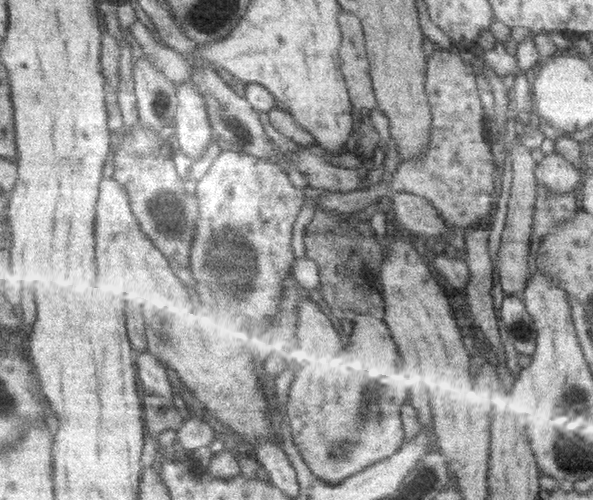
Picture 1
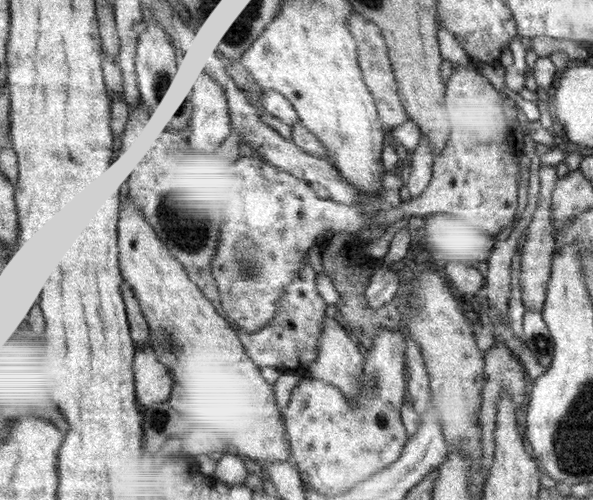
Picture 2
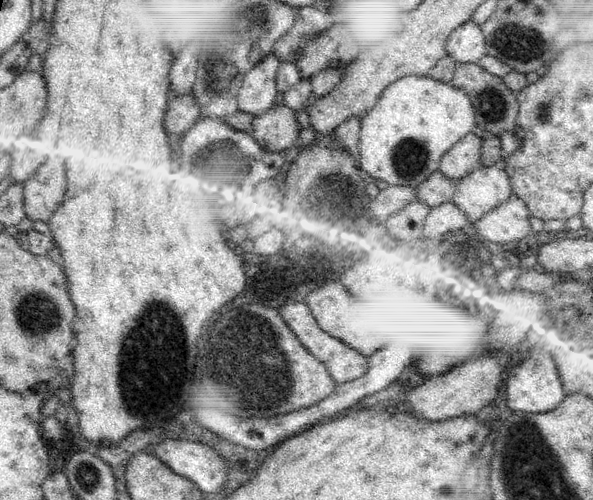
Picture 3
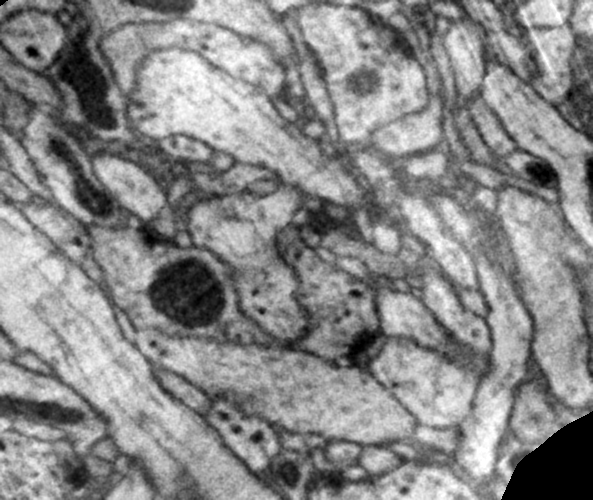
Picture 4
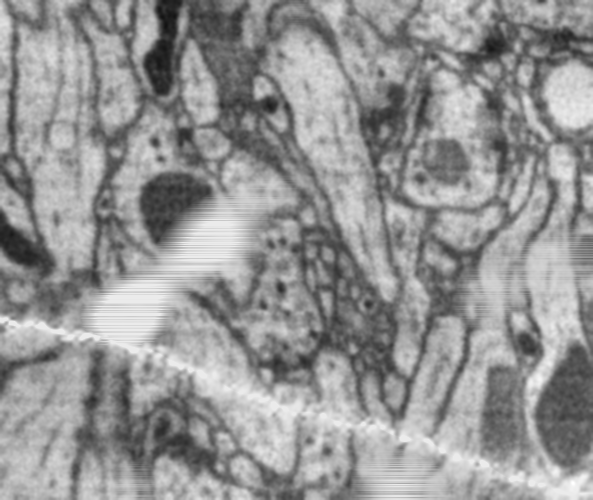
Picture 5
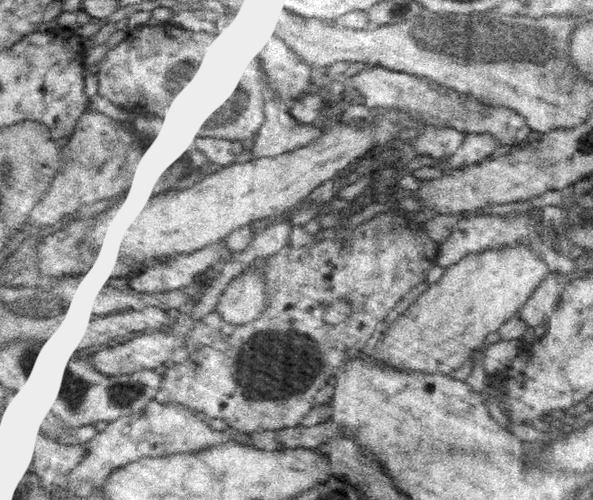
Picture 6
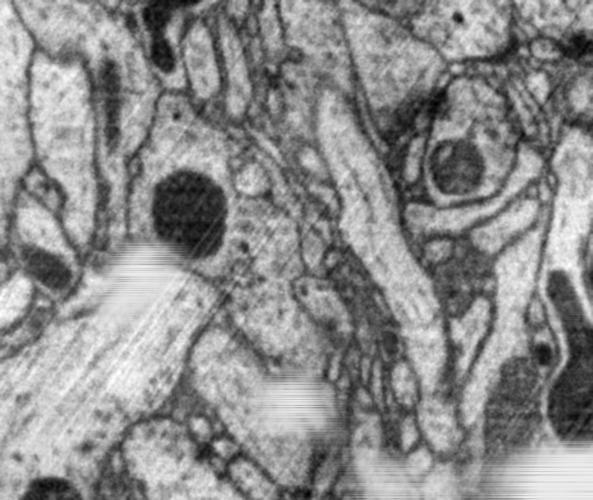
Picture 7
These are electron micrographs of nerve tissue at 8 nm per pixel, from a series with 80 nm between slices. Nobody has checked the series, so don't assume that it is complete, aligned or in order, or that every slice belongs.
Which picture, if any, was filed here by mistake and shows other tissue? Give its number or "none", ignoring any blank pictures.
3

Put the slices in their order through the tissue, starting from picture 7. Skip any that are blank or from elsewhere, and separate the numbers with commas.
7, 6, 5, 4, 2, 1

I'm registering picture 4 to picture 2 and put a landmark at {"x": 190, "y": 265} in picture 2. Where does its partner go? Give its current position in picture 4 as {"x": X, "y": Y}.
{"x": 214, "y": 327}

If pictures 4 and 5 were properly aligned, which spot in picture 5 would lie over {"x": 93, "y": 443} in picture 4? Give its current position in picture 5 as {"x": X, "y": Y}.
{"x": 8, "y": 272}

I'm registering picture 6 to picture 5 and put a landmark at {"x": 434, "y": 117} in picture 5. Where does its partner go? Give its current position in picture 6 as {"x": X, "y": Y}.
{"x": 146, "y": 100}

